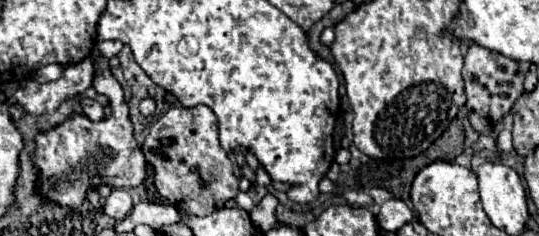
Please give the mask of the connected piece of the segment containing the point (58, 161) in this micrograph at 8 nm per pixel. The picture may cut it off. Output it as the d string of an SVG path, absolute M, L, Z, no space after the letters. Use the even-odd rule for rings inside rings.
M102 54L90 56L96 64L96 76L92 86L98 94L104 94L110 102L110 118L92 122L86 116L72 114L62 126L36 136L36 164L40 166L38 186L44 196L56 204L78 208L94 184L108 184L114 188L138 188L146 180L146 158L142 146L132 136L132 126L126 124L126 102L120 82L114 78L108 58ZM104 172L104 174L102 174Z

